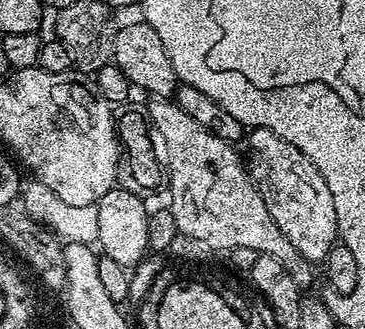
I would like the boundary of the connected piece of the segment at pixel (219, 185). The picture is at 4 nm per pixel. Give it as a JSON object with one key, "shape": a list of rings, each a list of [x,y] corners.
{"shape":[[[157,98],[150,104],[152,106],[146,107],[145,113],[151,127],[153,148],[159,154],[169,175],[169,186],[171,182],[169,209],[173,220],[177,220],[179,232],[185,236],[193,236],[193,240],[205,240],[205,244],[209,244],[215,252],[249,248],[256,254],[277,256],[285,272],[289,272],[289,276],[293,276],[293,281],[299,285],[300,291],[310,291],[307,289],[314,284],[315,274],[317,278],[316,267],[305,256],[301,256],[301,252],[297,252],[293,244],[289,244],[285,232],[281,232],[273,216],[269,216],[269,208],[265,208],[265,200],[261,200],[261,192],[256,188],[240,151],[238,154],[235,151],[238,149],[232,143],[221,140],[221,136],[213,136],[213,132],[201,128],[201,124],[197,124],[197,120],[189,116],[189,112],[181,112],[181,108],[174,100]]]}

